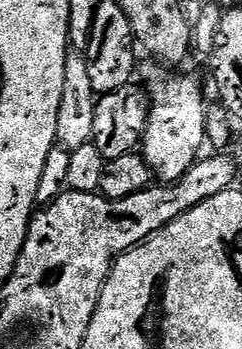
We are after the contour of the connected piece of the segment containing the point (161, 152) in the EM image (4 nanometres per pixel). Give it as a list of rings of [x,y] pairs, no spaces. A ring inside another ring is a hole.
[[[159,63],[150,64],[141,69],[142,84],[150,101],[147,126],[141,142],[141,156],[147,160],[152,174],[160,182],[170,183],[179,181],[181,175],[185,175],[185,171],[189,171],[189,167],[196,164],[204,152],[207,105],[203,101],[203,89],[193,74],[172,71]]]

